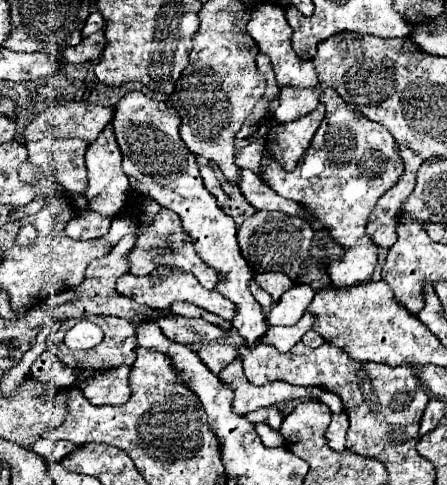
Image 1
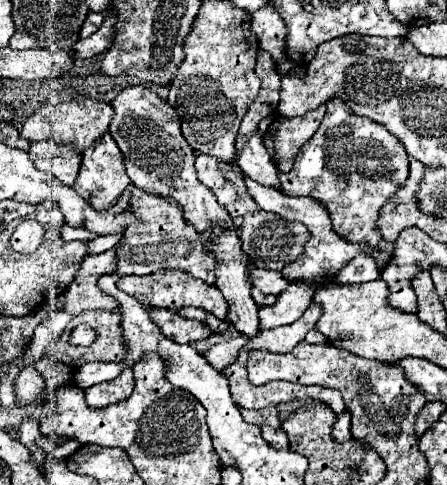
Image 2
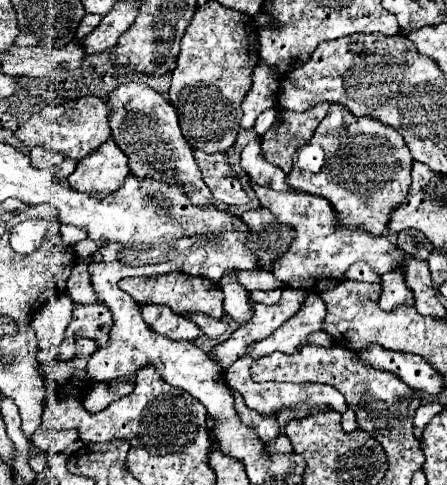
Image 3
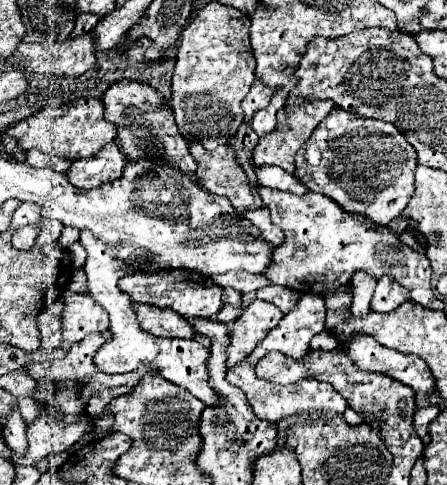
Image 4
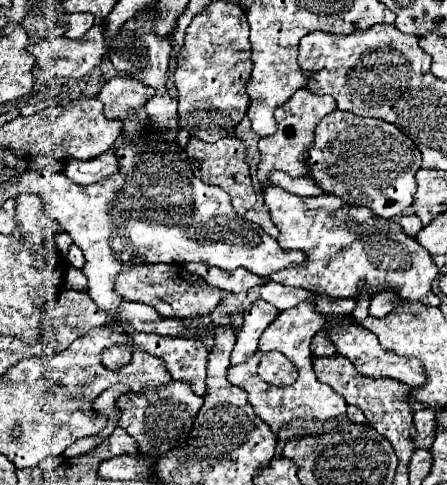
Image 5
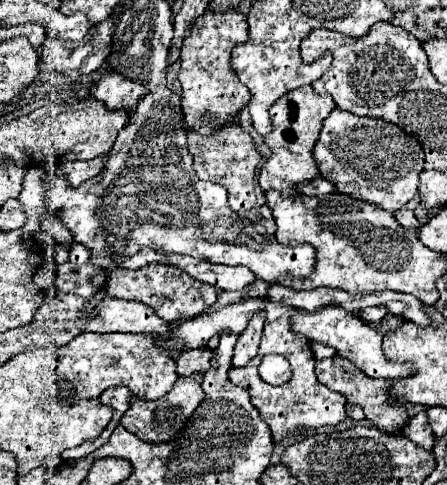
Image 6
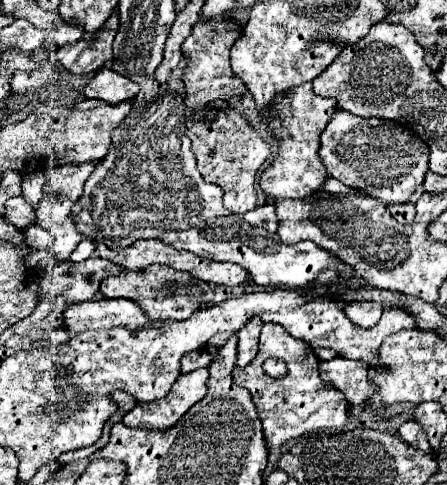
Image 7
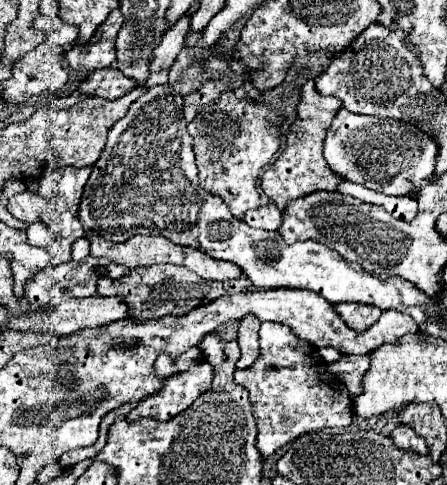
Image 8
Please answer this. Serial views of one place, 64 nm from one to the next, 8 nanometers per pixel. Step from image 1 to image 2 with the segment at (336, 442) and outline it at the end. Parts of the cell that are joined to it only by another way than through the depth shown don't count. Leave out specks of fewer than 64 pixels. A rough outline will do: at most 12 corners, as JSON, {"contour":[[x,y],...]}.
{"contour":[[350,412],[336,416],[332,438],[344,442],[350,438]]}

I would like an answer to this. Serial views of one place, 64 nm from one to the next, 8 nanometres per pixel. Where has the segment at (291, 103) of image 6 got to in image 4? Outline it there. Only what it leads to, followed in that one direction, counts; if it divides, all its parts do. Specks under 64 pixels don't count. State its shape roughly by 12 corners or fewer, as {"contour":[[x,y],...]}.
{"contour":[[332,100],[284,106],[254,162],[294,174],[294,154],[332,110]]}

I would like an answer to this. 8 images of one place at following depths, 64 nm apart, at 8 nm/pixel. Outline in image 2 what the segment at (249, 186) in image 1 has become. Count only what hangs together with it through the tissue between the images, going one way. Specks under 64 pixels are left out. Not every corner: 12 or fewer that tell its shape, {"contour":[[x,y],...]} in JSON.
{"contour":[[244,176],[260,210],[310,230],[288,282],[330,284],[368,248],[348,244],[312,198],[286,196]]}

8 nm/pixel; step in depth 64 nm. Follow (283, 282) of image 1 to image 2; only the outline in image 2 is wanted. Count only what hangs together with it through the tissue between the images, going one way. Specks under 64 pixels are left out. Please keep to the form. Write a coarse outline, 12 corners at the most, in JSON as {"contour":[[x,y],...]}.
{"contour":[[250,270],[250,280],[264,294],[278,296],[286,286],[282,272]]}

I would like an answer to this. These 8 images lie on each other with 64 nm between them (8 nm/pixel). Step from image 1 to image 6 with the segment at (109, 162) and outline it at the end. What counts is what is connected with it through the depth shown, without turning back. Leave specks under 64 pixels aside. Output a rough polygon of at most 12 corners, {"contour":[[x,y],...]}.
{"contour":[[108,156],[58,168],[72,186],[102,174]]}

